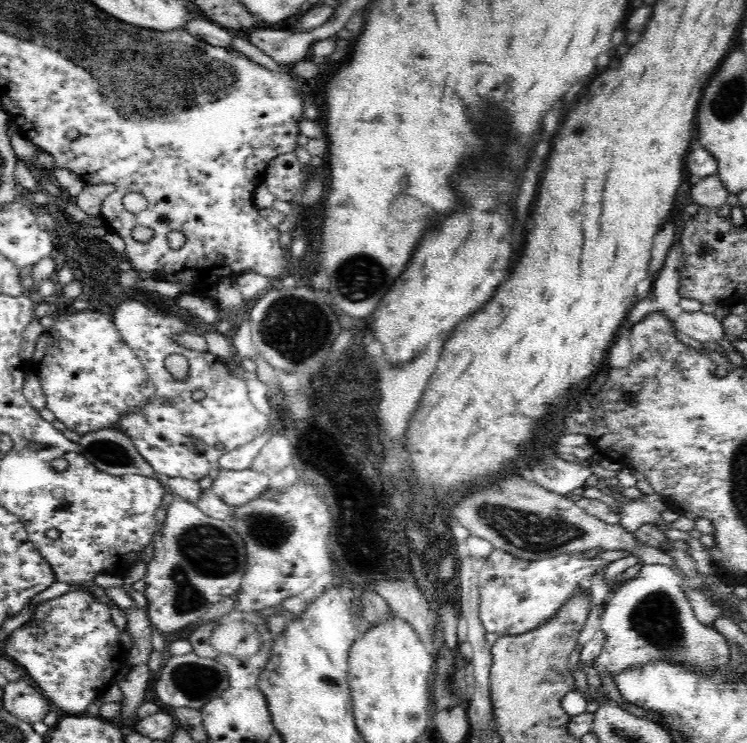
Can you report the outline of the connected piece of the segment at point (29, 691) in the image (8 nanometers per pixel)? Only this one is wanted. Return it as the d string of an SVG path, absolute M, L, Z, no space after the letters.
M28 680L6 685L3 688L2 700L3 706L10 714L30 724L42 721L51 711L51 703Z

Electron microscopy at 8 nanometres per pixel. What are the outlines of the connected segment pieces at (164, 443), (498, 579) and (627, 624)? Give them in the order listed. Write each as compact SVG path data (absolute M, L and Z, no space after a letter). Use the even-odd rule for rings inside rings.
M138 298L122 301L114 311L114 325L123 342L140 358L156 388L154 396L142 410L120 418L118 428L129 436L154 472L198 481L204 476L214 475L219 459L226 452L258 438L270 422L250 401L245 380L232 376L222 359L214 354L195 352L185 347L181 338L188 334L188 324L180 316L168 314L168 309L156 310ZM171 354L187 358L190 367L187 380L176 380L166 370L164 360ZM194 440L203 442L206 450L199 452Z
M494 549L485 558L478 581L479 617L486 632L495 632L499 636L527 633L557 615L563 602L576 592L590 594L590 577L610 562L597 556L589 559L583 553L559 554L552 558L530 561Z
M665 564L643 565L638 577L626 581L612 597L608 597L601 615L601 631L606 635L606 642L598 658L592 662L594 678L602 676L600 672L605 671L613 679L621 670L645 665L654 659L688 665L690 669L704 675L714 674L724 667L730 670L728 664L731 654L726 637L714 626L706 626L698 621L682 587L684 584L685 580Z

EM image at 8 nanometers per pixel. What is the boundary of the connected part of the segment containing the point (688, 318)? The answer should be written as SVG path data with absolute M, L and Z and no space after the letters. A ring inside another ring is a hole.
M682 311L678 319L673 321L673 324L678 332L686 334L699 343L720 343L729 338L725 333L723 323L715 314L706 314L702 311Z

